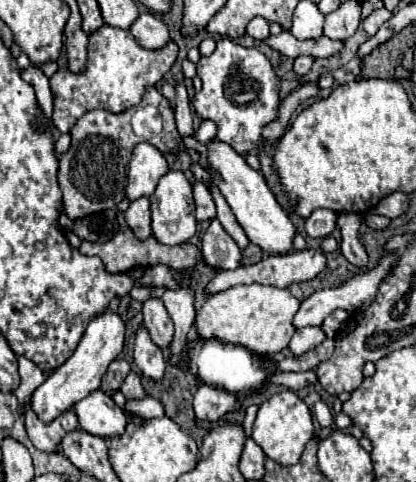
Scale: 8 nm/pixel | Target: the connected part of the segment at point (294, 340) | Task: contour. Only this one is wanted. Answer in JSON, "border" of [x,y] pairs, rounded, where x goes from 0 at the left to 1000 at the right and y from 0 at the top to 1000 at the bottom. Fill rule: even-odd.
{"border":[[[728,678],[728,683],[714,683],[709,695],[700,699],[695,724],[704,737],[728,737],[757,724],[776,707],[781,707],[781,691],[772,678]]]}

